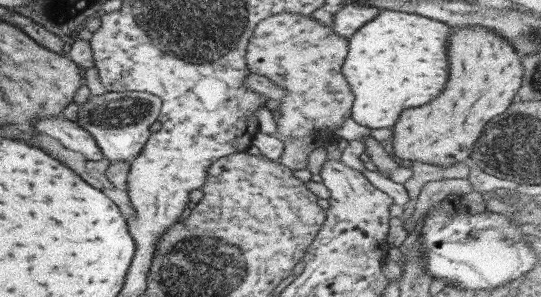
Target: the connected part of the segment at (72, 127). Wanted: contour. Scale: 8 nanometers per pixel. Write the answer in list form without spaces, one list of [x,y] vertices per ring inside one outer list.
[[[47,116],[41,121],[35,121],[33,127],[37,131],[49,135],[51,139],[59,141],[65,149],[75,151],[75,153],[83,155],[89,161],[99,161],[103,157],[96,141],[89,135],[89,132],[66,118],[55,119],[53,117],[51,119],[51,117]]]

